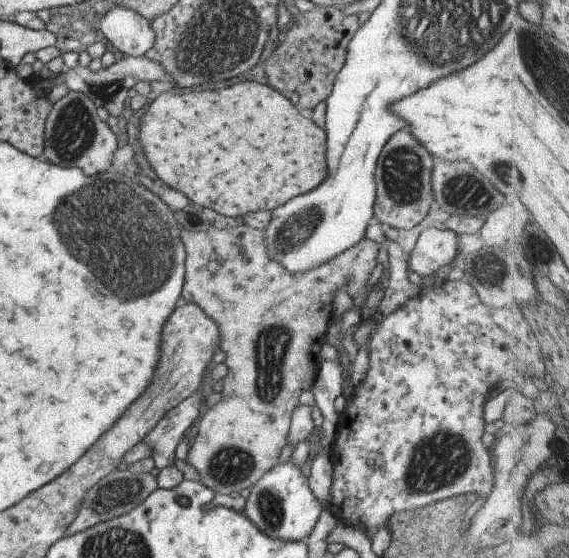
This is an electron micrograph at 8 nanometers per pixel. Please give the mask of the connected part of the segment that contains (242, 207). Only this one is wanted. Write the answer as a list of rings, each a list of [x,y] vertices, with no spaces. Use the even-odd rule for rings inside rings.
[[[244,81],[244,83],[236,83],[234,87],[224,87],[218,91],[200,91],[200,93],[172,93],[172,91],[164,91],[160,93],[156,99],[150,103],[148,110],[145,112],[138,125],[136,125],[136,137],[138,144],[146,157],[146,161],[150,163],[150,167],[154,169],[154,173],[158,175],[160,181],[168,183],[172,189],[184,193],[192,203],[200,205],[200,207],[208,207],[214,209],[216,213],[222,213],[224,216],[237,217],[244,216],[244,213],[250,211],[272,211],[274,207],[286,203],[288,199],[292,199],[294,195],[306,193],[310,189],[314,189],[322,179],[324,179],[324,131],[318,129],[310,119],[302,117],[288,101],[285,92],[276,92],[267,85],[260,85],[257,81]]]

